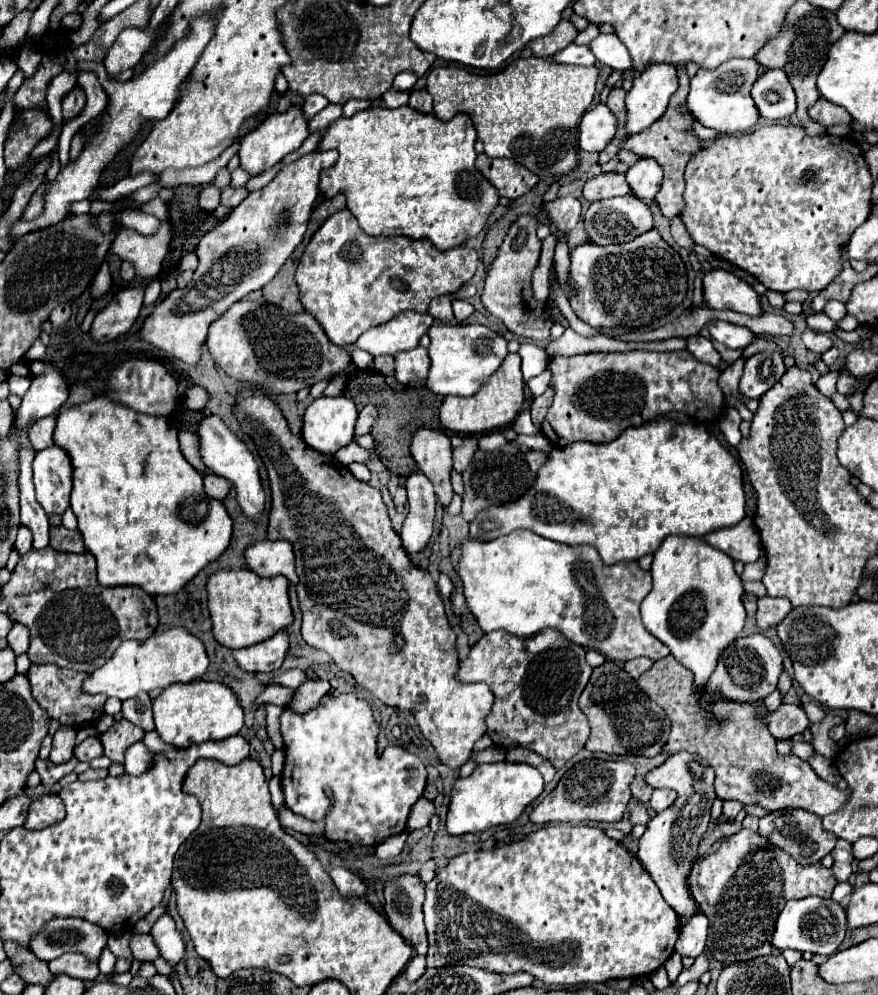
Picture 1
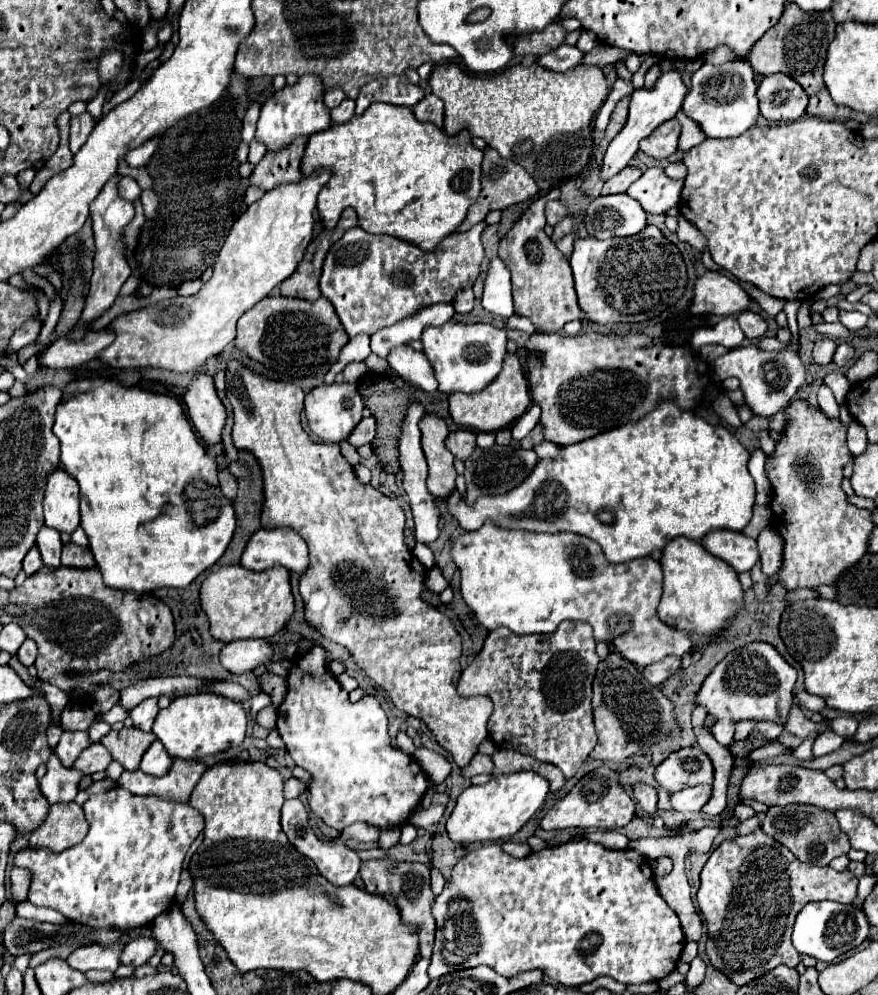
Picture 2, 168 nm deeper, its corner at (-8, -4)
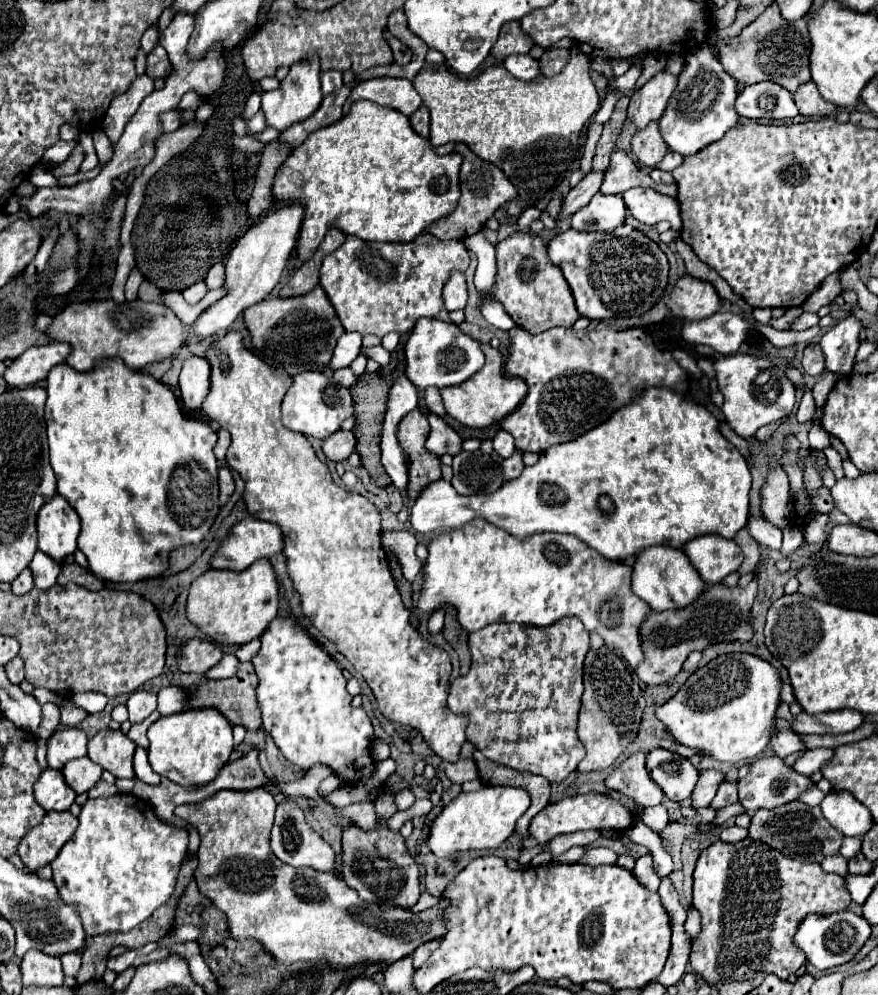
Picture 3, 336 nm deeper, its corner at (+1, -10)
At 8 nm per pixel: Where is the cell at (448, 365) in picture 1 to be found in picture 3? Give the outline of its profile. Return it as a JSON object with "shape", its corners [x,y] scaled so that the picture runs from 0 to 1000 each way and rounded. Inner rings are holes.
{"shape":[[[478,321],[469,331],[465,345],[460,349],[462,355],[462,379],[476,389],[515,389],[533,383],[542,373],[547,373],[554,365],[554,357],[549,353],[549,345],[531,335],[526,335],[517,325],[501,321]]]}

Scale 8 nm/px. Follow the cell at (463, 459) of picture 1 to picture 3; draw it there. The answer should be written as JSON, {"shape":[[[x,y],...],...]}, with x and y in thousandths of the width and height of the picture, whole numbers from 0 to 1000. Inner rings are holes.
{"shape":[[[487,415],[487,423],[490,423],[490,437],[487,437],[487,443],[485,443],[485,451],[499,459],[513,455],[513,457],[522,457],[524,451],[526,451],[526,441],[524,437],[510,429],[499,417],[494,415]]]}

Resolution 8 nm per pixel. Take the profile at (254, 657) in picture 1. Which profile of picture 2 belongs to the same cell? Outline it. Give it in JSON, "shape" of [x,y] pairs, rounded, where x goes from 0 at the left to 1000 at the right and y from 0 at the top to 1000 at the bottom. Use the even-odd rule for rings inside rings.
{"shape":[[[277,642],[254,648],[249,664],[263,676],[281,676],[300,668],[306,658],[311,658],[311,652],[302,642]]]}

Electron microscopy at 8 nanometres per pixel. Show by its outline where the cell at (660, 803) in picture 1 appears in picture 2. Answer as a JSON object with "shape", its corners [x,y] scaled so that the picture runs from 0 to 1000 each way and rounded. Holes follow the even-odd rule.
{"shape":[[[794,789],[794,791],[782,791],[778,795],[771,795],[764,799],[764,809],[769,815],[782,817],[782,815],[798,815],[798,811],[810,803],[812,791],[810,789]]]}

